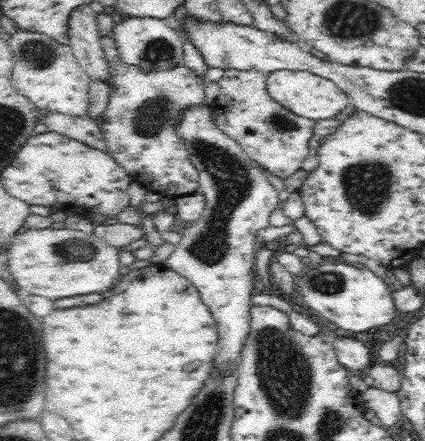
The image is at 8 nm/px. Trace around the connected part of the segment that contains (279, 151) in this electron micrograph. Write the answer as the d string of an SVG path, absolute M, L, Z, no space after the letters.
M226 70L218 81L220 94L214 103L209 107L212 112L212 118L215 125L229 136L236 144L241 146L249 157L251 157L258 166L270 177L277 178L284 182L289 176L293 176L297 171L302 170L301 164L314 151L309 148L309 141L315 135L316 121L312 119L297 116L287 107L279 104L268 91L267 73L245 72Z

